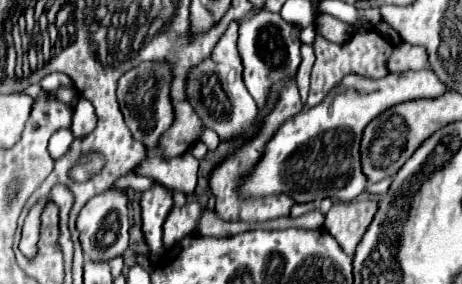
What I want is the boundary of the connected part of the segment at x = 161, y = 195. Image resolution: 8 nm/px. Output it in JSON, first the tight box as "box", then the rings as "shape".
{"box":[140,185,172,257],"shape":[[[152,185],[150,191],[142,191],[140,197],[140,215],[142,215],[142,233],[144,241],[150,247],[150,257],[164,255],[162,243],[162,225],[172,209],[172,191],[166,191],[164,185]]]}

